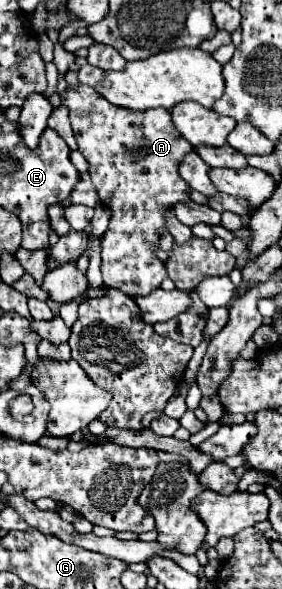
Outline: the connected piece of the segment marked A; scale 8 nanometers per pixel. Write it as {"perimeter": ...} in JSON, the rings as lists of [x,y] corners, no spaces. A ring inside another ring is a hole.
{"perimeter":[[[79,85],[77,89],[65,89],[61,93],[61,103],[69,107],[69,119],[79,145],[79,151],[89,163],[91,181],[99,193],[101,203],[111,211],[111,221],[101,237],[101,271],[103,281],[109,287],[121,289],[131,297],[145,297],[161,287],[167,277],[165,263],[155,257],[159,249],[161,231],[167,231],[165,213],[173,209],[175,203],[191,201],[191,187],[179,175],[179,163],[193,149],[187,139],[173,127],[171,113],[167,109],[149,111],[129,111],[125,107],[111,105],[93,87]]]}

